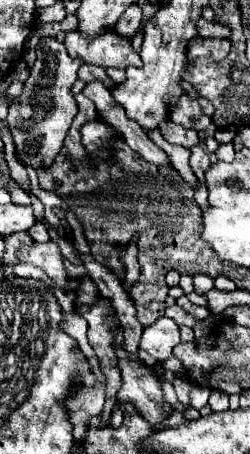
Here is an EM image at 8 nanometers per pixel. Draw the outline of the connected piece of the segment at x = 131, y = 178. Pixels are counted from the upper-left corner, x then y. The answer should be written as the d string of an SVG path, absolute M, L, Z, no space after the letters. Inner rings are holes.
M77 94L75 98L79 114L75 116L67 140L51 168L43 168L43 172L37 172L39 184L43 190L51 190L67 200L85 228L91 256L95 256L95 260L111 272L121 272L117 246L125 246L137 236L141 276L131 286L129 296L137 308L137 320L143 326L149 326L165 312L167 270L177 270L179 274L189 276L203 272L211 278L217 278L225 274L231 264L223 264L223 260L219 260L215 252L211 252L211 248L203 244L201 208L195 204L191 184L187 184L175 168L149 164L145 158L133 152L123 138L115 138L109 142L107 158L97 158L95 162L91 160L89 152L81 144L79 130L85 122L97 120L99 114L95 104L85 94ZM155 230L159 230L159 234L155 234Z

